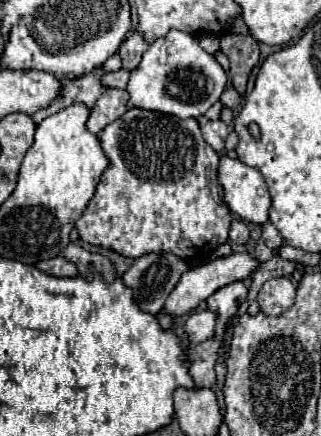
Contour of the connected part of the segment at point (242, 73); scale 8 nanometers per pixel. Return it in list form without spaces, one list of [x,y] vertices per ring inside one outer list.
[[[228,33],[220,39],[220,49],[230,59],[229,79],[234,83],[234,89],[244,95],[248,75],[252,67],[258,63],[258,41],[252,35],[236,35]]]

